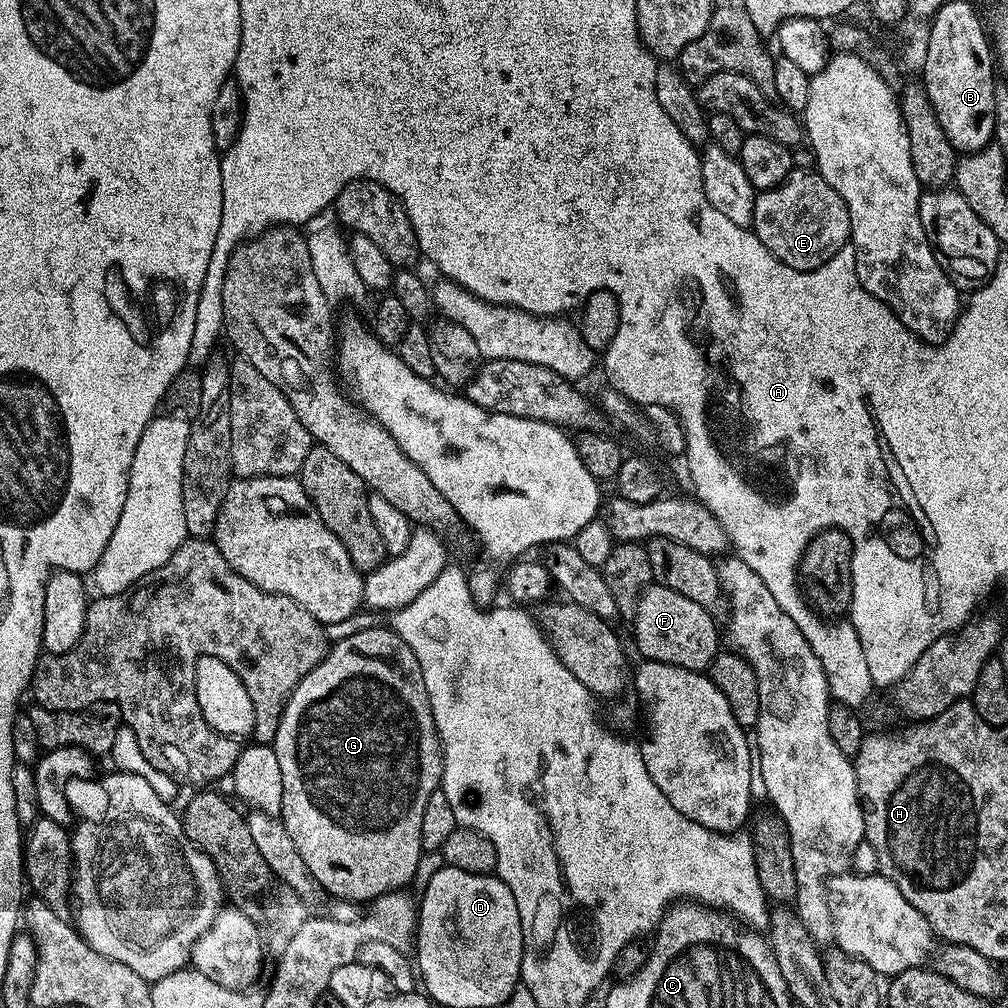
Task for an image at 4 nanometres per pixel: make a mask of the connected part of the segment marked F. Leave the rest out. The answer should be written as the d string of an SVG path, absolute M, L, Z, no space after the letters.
M653 582L641 594L637 616L631 621L630 628L636 635L636 648L643 659L704 672L711 669L712 660L721 647L712 615L709 609L698 606L698 602L678 594L678 590L670 590L665 584Z

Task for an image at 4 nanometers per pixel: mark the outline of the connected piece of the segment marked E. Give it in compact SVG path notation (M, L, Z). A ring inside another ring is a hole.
M793 167L791 174L778 186L763 189L754 202L750 225L774 258L799 272L828 264L842 246L849 244L852 235L846 202L842 202L838 190L834 190L820 172L808 168Z

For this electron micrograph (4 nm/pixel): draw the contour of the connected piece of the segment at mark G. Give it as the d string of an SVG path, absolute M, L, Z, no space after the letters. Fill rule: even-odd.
M388 626L364 628L335 641L324 653L320 664L314 666L310 674L306 674L296 683L296 688L284 701L284 712L280 715L274 747L278 754L278 767L282 769L282 810L279 817L283 820L298 854L302 854L302 862L306 862L306 870L310 870L313 881L319 887L321 884L329 892L329 897L355 902L371 902L387 892L407 889L408 883L412 884L416 879L422 853L422 814L426 811L426 802L430 802L430 794L441 787L444 774L440 735L436 733L430 698L426 694L426 682L422 678L422 666L418 666L414 650L410 650L410 646L406 646L398 633Z

